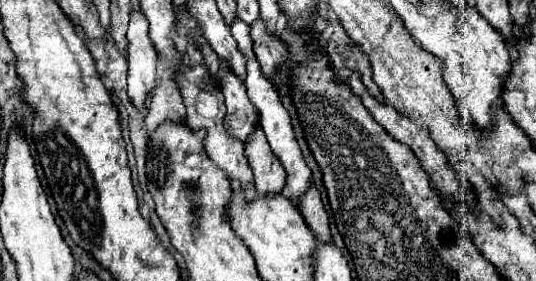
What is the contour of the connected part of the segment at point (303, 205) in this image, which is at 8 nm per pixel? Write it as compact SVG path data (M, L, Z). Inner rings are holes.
M311 183L307 193L303 193L303 197L299 197L299 205L297 207L303 213L305 223L315 233L315 237L321 239L321 241L331 241L327 213L325 213L325 207L323 207L323 201L321 201L321 193L315 187L315 183Z

